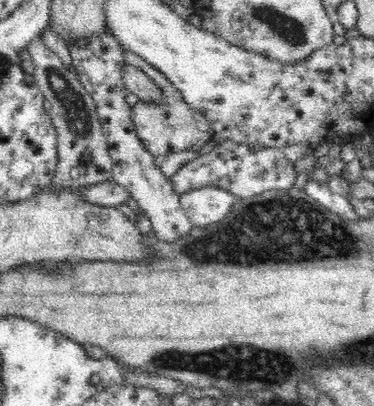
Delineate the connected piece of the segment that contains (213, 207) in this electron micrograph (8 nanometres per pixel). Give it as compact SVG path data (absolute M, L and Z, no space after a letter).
M202 186L181 194L179 201L194 227L207 227L222 220L236 202L228 190L216 186Z

